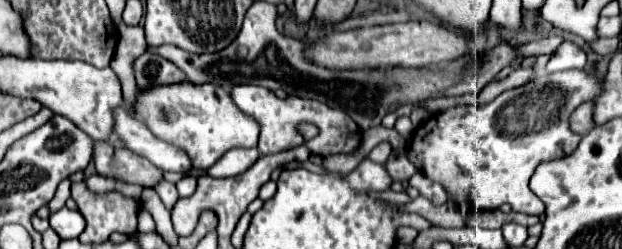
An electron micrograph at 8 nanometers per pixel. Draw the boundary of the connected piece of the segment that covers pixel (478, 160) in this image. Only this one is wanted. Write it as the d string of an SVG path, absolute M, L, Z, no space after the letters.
M566 70L540 76L520 88L506 90L492 102L482 106L460 104L448 108L426 120L426 130L424 124L414 130L410 138L410 148L406 152L408 160L416 166L416 170L422 176L428 176L432 182L444 186L450 202L454 202L460 208L468 206L474 210L496 210L502 204L510 204L514 212L542 216L544 202L538 200L538 196L528 186L532 172L538 168L538 164L570 156L576 150L580 136L568 128L568 116L582 102L590 102L592 96L600 94L600 86L602 82L596 78L594 72Z

